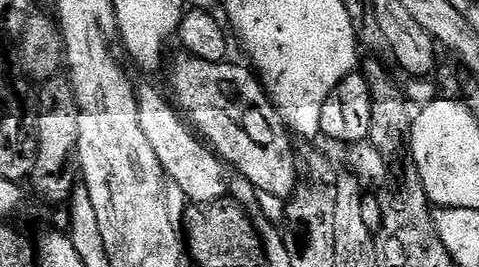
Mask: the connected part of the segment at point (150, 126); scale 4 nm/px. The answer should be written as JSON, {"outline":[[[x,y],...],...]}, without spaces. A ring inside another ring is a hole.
{"outline":[[[141,88],[136,102],[142,131],[146,131],[146,139],[150,139],[150,147],[154,147],[154,155],[158,155],[167,180],[173,186],[176,184],[189,197],[187,199],[189,202],[197,205],[225,200],[230,193],[229,166],[189,128],[185,118],[174,108],[173,102],[165,97],[152,89]]]}

